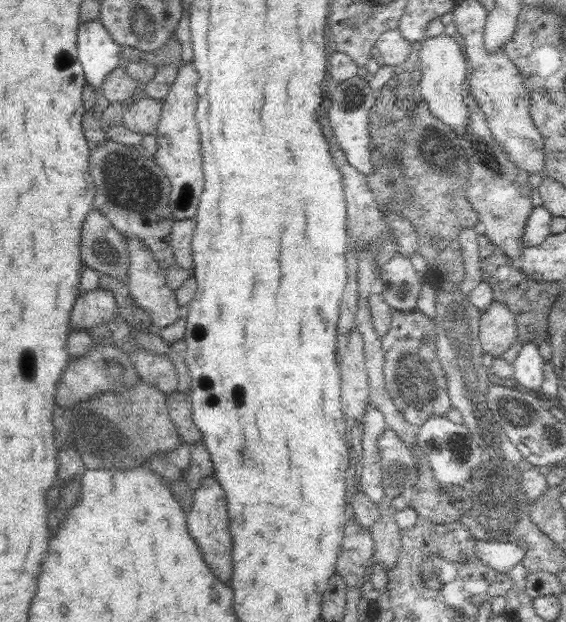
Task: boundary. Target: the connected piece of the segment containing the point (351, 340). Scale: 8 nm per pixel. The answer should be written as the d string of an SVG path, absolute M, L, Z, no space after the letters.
M352 329L344 349L340 349L340 355L336 355L336 365L340 373L340 403L344 417L360 423L366 405L370 403L370 389L364 367L364 343L356 329Z

